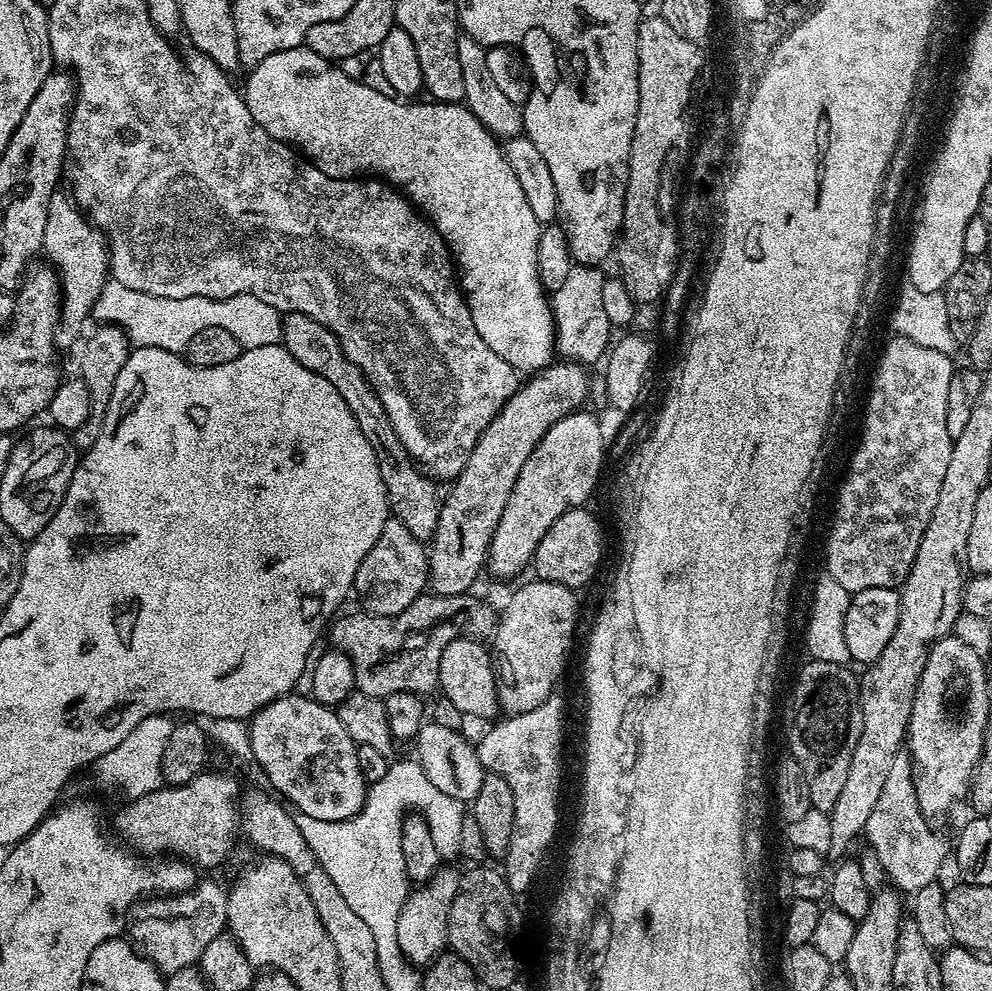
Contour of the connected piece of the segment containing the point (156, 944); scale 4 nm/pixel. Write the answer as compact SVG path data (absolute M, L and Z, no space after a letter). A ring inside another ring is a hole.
M197 879L187 892L148 898L135 905L130 916L136 923L136 936L143 955L151 960L161 973L171 974L200 963L200 956L214 942L225 935L228 926L228 888L216 880Z

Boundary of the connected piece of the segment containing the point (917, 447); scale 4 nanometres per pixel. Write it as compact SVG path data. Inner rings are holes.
M892 338L880 356L880 365L876 368L876 377L872 380L872 393L867 393L866 407L862 412L862 431L859 437L859 446L851 453L846 464L847 476L844 484L850 492L856 492L856 516L852 520L852 512L844 518L842 512L836 512L838 518L830 518L830 524L856 524L856 592L874 590L875 588L896 588L903 585L912 569L914 558L918 554L918 546L926 526L930 522L930 514L934 506L938 506L938 494L942 490L942 478L946 478L946 470L950 466L950 450L954 437L946 430L946 397L950 395L950 378L954 371L953 357L946 352L938 352L918 346L914 342L903 338Z

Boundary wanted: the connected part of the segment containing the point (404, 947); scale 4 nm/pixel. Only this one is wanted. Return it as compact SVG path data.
M441 866L425 884L413 887L398 914L398 946L413 966L427 966L449 947L448 919L452 899L460 889L461 873Z

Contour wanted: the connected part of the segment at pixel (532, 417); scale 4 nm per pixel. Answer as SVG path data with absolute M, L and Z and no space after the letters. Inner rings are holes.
M553 362L541 372L529 375L500 408L490 426L486 426L474 450L468 452L464 469L451 481L448 496L446 492L443 497L438 526L430 537L428 582L435 595L465 595L479 578L492 535L502 518L502 510L506 510L510 490L514 490L514 482L518 482L518 474L526 466L526 458L530 458L554 422L583 405L580 403L588 396L588 372L583 364Z

